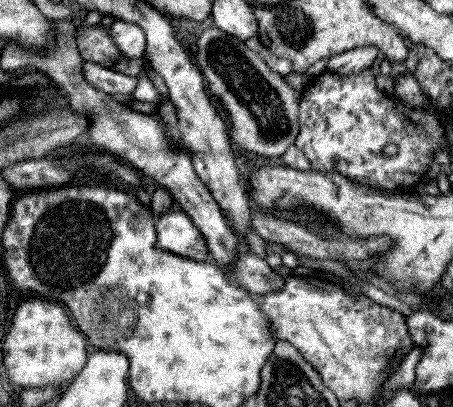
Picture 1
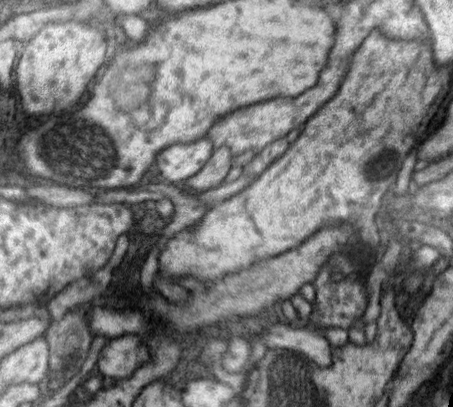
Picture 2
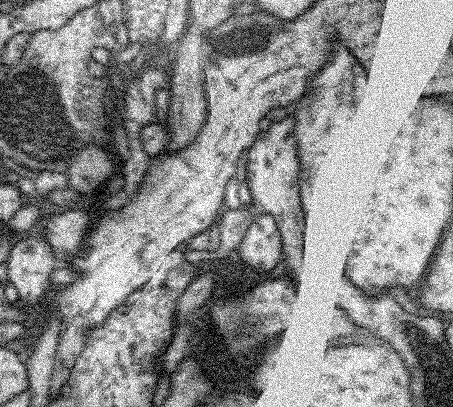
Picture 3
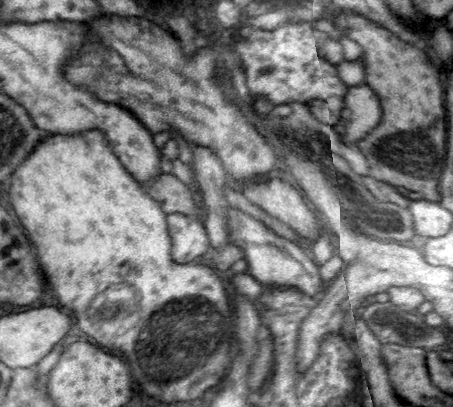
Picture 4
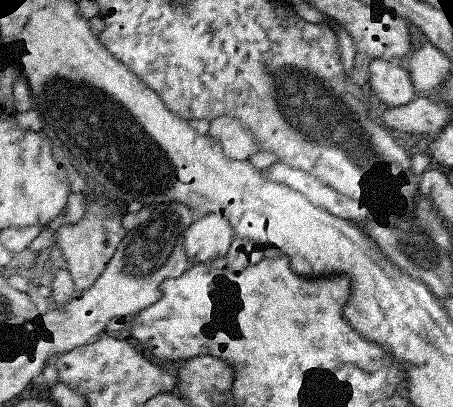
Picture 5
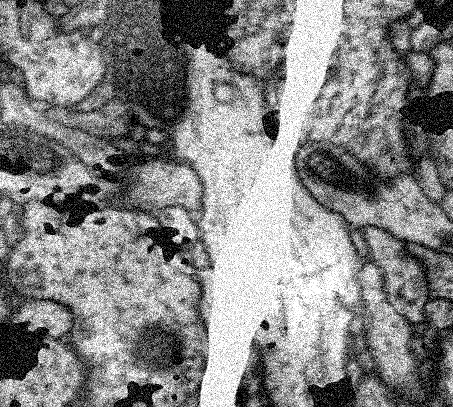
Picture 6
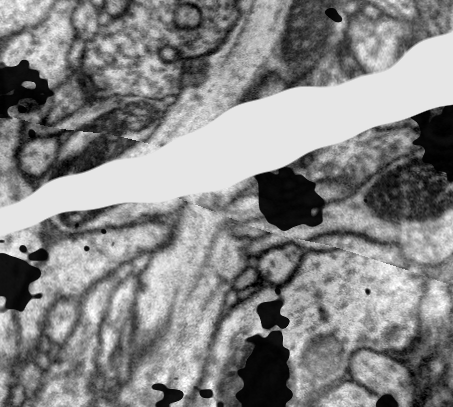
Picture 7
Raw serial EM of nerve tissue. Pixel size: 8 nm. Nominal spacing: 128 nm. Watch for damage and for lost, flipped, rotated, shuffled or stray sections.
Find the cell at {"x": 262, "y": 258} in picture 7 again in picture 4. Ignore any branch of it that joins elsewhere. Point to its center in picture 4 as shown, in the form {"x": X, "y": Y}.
{"x": 188, "y": 237}

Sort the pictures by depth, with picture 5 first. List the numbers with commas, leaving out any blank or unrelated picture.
5, 6, 7, 1, 4, 2, 3

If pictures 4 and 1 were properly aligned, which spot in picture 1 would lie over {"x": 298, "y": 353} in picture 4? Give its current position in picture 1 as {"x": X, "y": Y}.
{"x": 37, "y": 136}

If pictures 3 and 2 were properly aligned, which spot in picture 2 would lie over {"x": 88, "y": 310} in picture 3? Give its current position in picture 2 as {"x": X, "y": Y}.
{"x": 108, "y": 280}

